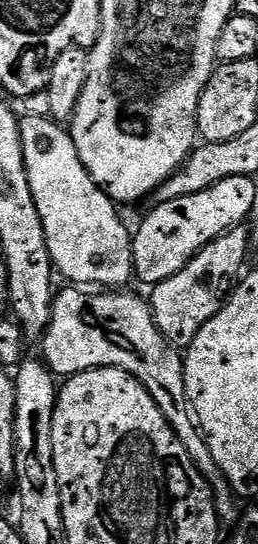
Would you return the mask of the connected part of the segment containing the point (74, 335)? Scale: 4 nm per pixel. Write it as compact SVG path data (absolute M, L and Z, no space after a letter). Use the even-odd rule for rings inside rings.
M66 286L63 291L61 289L55 295L53 316L40 340L41 359L58 378L69 378L93 368L123 368L132 373L148 390L148 394L152 394L176 438L184 442L188 454L194 458L194 464L210 483L219 521L237 521L240 511L238 500L234 497L235 489L218 469L218 463L208 450L208 442L198 418L190 407L188 386L184 382L186 361L183 353L164 339L155 323L149 301L144 296L126 291L130 290L88 291L76 286Z

